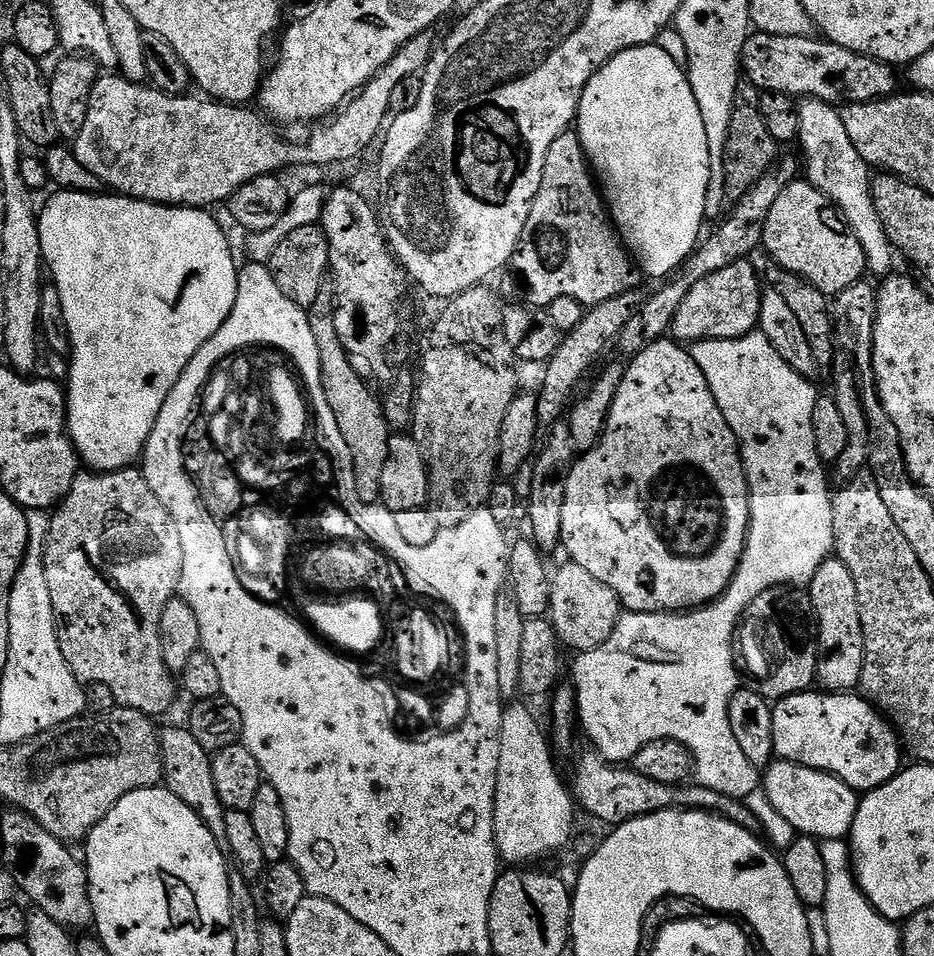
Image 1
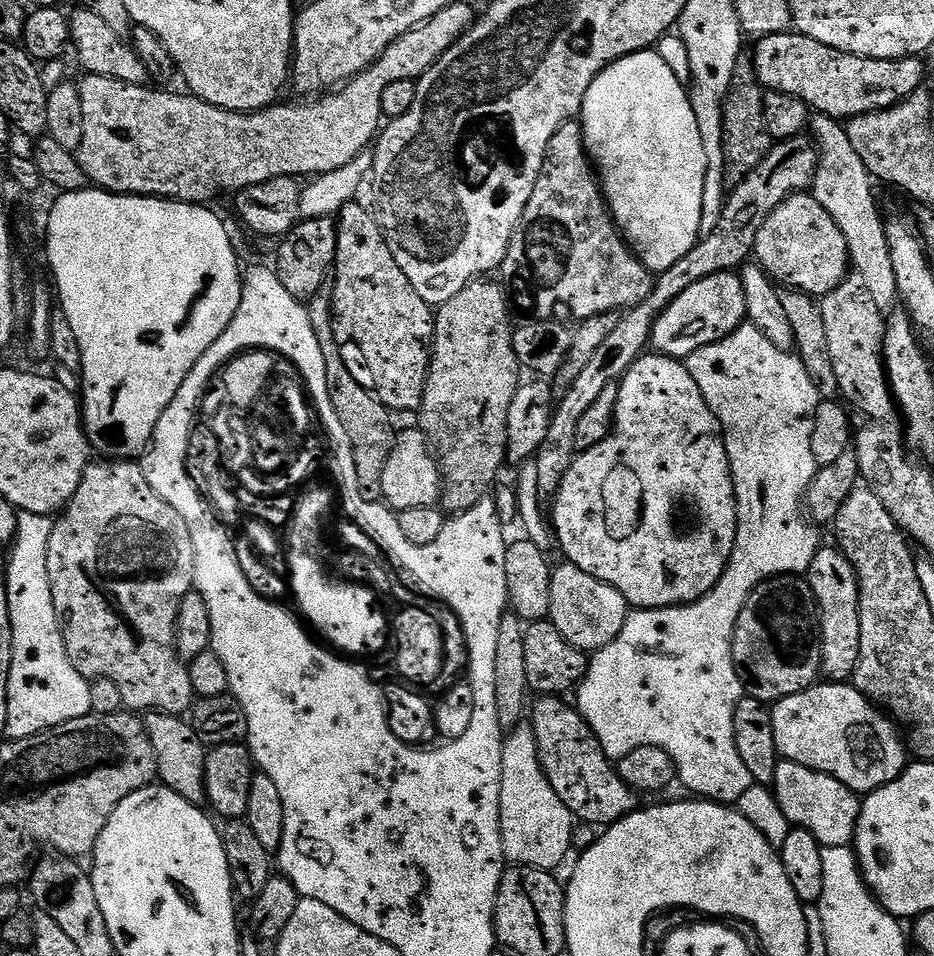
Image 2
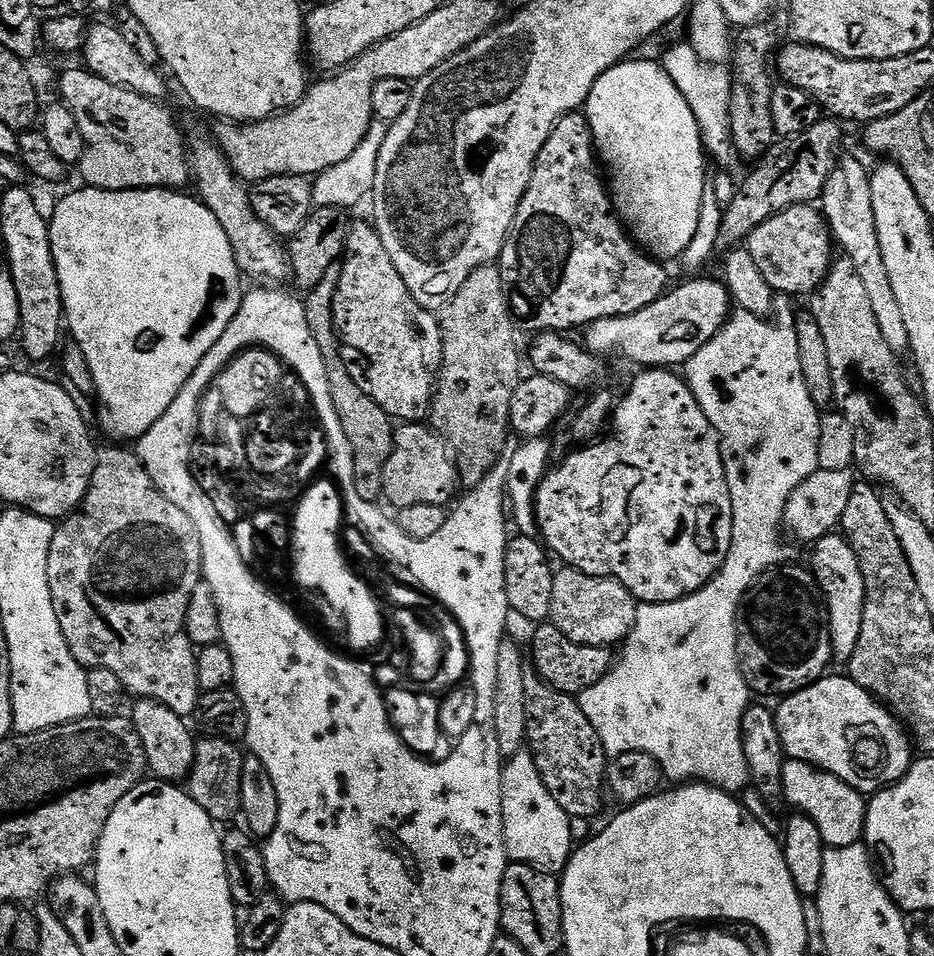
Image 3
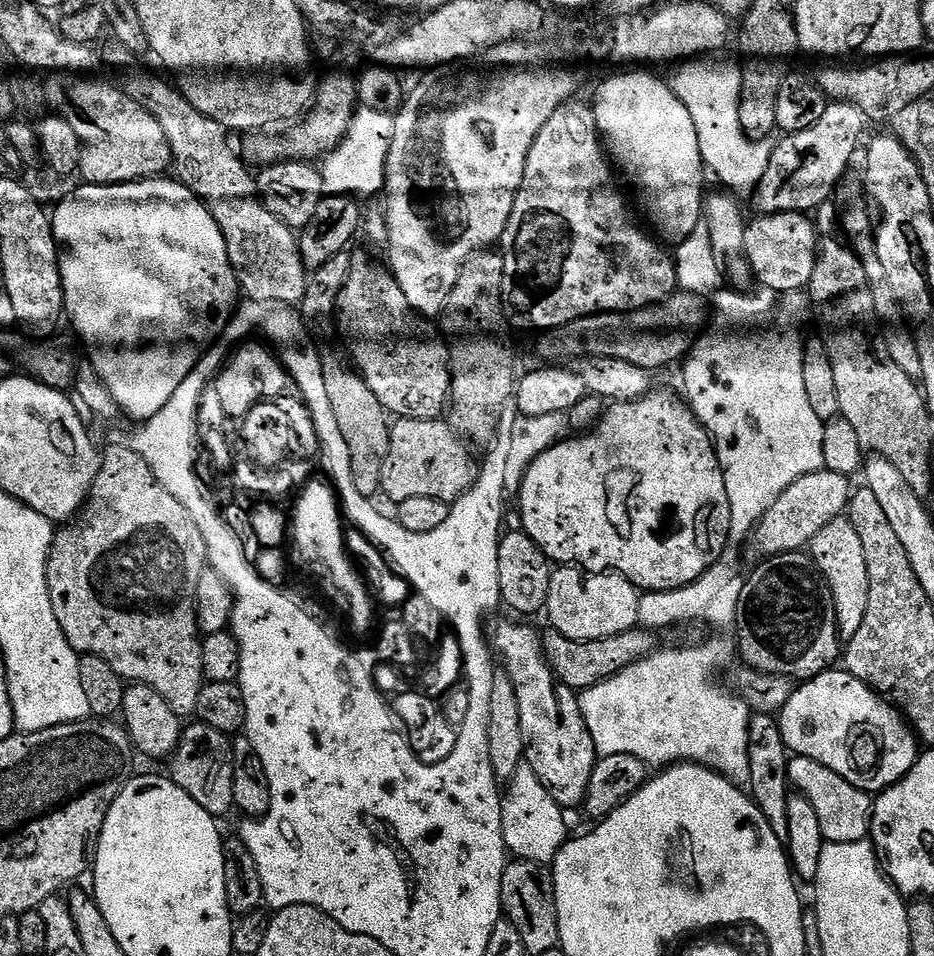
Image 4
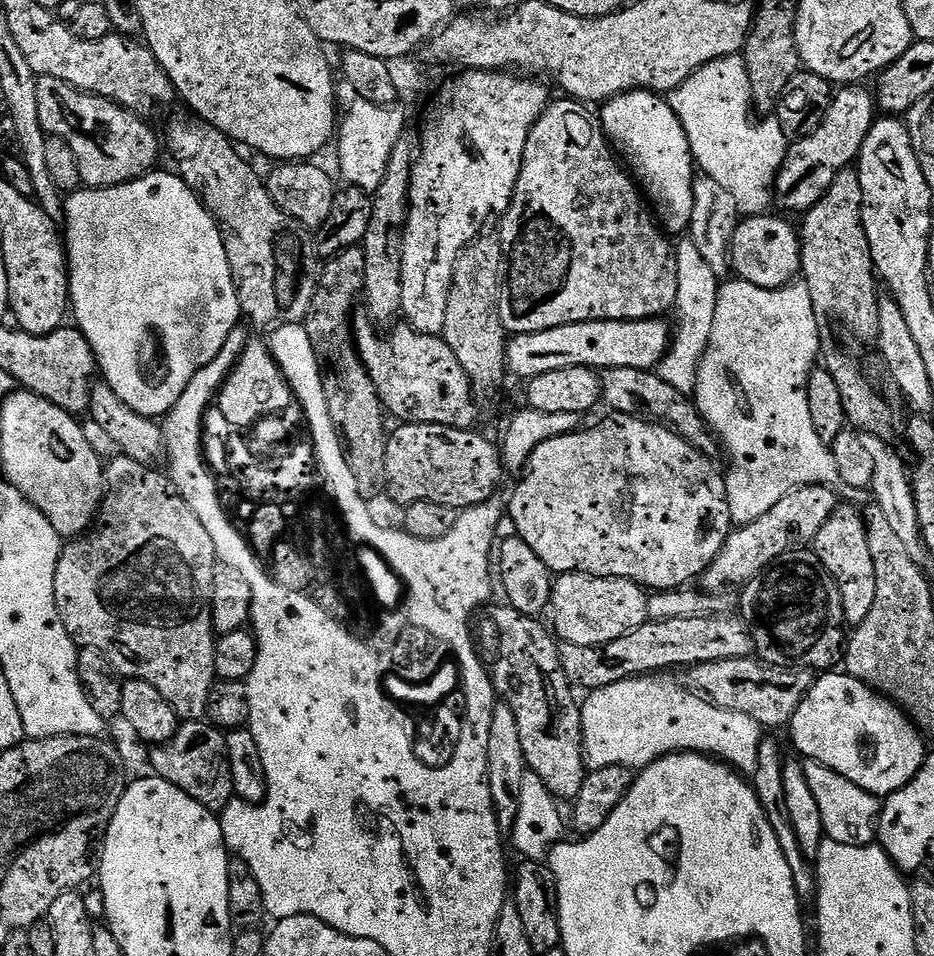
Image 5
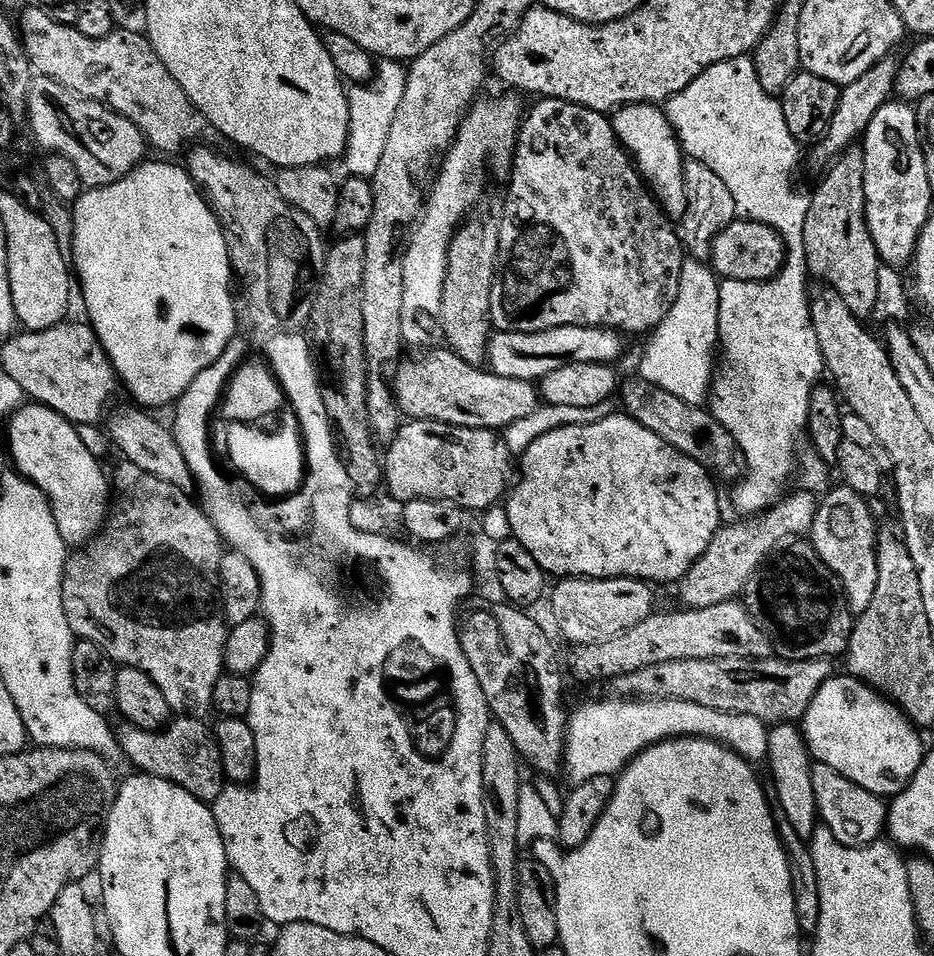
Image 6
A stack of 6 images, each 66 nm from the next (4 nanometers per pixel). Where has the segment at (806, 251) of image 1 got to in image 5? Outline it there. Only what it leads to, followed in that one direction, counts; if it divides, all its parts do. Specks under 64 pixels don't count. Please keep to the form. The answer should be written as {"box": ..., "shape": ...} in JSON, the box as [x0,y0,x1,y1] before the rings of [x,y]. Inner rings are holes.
{"box":[730,216,801,288],"shape":[[[746,216],[737,224],[732,235],[730,268],[746,284],[763,288],[785,288],[801,275],[800,233],[797,225],[780,216]]]}

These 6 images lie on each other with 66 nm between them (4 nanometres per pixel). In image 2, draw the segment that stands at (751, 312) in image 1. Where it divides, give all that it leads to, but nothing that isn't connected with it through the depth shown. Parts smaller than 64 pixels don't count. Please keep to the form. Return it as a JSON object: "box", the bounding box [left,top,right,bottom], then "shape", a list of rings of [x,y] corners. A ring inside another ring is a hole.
{"box":[650,271,747,358],"shape":[[[735,271],[710,274],[709,277],[704,277],[700,282],[690,286],[688,290],[683,290],[678,298],[674,298],[666,306],[664,313],[656,319],[650,344],[659,355],[686,358],[690,354],[694,354],[694,350],[702,350],[702,346],[710,346],[714,342],[726,338],[731,332],[736,332],[747,320],[746,290],[742,286],[739,275]]]}

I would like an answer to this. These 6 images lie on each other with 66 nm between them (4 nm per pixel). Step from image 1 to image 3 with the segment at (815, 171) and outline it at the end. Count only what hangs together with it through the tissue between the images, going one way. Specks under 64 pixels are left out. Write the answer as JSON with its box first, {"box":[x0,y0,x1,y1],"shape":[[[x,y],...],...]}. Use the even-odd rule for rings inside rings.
{"box":[822,155,909,354],"shape":[[[845,155],[836,164],[826,182],[822,197],[822,211],[828,227],[832,230],[832,239],[843,255],[854,262],[854,270],[862,278],[866,286],[866,295],[870,298],[870,306],[874,309],[874,318],[878,318],[878,327],[882,330],[882,338],[890,342],[892,351],[897,354],[909,351],[906,322],[902,322],[902,309],[898,306],[898,298],[894,294],[894,286],[890,286],[890,273],[886,270],[886,261],[882,258],[882,246],[878,244],[878,226],[874,222],[874,198],[870,198],[869,165],[854,157]]]}

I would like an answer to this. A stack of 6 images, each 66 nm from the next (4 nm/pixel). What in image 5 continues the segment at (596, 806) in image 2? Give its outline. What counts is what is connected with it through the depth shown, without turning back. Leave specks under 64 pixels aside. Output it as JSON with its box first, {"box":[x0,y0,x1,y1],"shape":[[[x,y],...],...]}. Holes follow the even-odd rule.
{"box":[474,603,586,802],"shape":[[[489,603],[479,613],[480,621],[478,621],[479,616],[475,621],[474,639],[478,645],[478,651],[490,669],[490,677],[492,685],[496,687],[497,697],[508,704],[514,714],[527,771],[538,774],[549,796],[560,802],[571,802],[576,799],[578,790],[582,790],[582,782],[586,775],[586,761],[580,704],[572,697],[573,685],[569,684],[560,665],[560,644],[547,627],[544,629],[539,624],[541,621],[537,617],[524,616],[518,610],[508,607],[507,603],[496,603]]]}

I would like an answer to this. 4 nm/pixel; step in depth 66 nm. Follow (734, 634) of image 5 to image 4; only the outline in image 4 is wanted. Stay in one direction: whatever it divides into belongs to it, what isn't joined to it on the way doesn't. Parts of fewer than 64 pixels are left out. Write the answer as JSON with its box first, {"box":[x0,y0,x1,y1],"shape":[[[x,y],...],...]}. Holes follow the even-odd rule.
{"box":[543,626,658,690],"shape":[[[637,626],[618,634],[614,638],[605,640],[595,640],[587,644],[581,640],[571,640],[562,633],[555,630],[548,630],[543,633],[544,659],[552,668],[552,673],[556,675],[560,683],[573,690],[583,690],[593,688],[602,682],[606,682],[612,676],[617,676],[626,666],[637,664],[640,660],[645,660],[647,656],[657,651],[658,644],[651,631]]]}

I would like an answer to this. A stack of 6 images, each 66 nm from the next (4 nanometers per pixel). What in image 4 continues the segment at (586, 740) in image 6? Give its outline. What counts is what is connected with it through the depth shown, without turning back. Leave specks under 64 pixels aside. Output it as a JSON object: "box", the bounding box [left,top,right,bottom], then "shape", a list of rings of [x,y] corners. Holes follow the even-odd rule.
{"box":[579,640,750,786],"shape":[[[712,640],[709,644],[702,645],[701,648],[668,648],[665,652],[657,650],[652,655],[647,656],[645,660],[626,666],[626,670],[622,670],[617,676],[612,676],[606,682],[602,682],[593,688],[583,689],[582,695],[579,697],[580,709],[582,710],[582,718],[586,718],[586,726],[588,727],[590,738],[594,738],[594,746],[597,753],[600,756],[630,755],[644,761],[649,766],[655,766],[655,764],[671,766],[685,762],[703,764],[704,767],[712,772],[725,776],[731,784],[737,786],[750,785],[750,742],[748,741],[750,709],[739,696],[733,694],[727,687],[725,687],[726,689],[716,688],[715,682],[712,681],[712,672],[722,671],[731,662],[732,656],[734,660],[733,645],[731,648],[724,640]]]}

